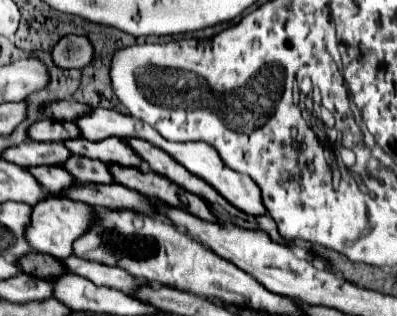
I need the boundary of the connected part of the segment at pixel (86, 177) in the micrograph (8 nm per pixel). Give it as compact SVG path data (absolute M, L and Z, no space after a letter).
M71 156L63 164L81 184L111 184L113 176L109 172L109 166L101 160L93 160L87 156Z

